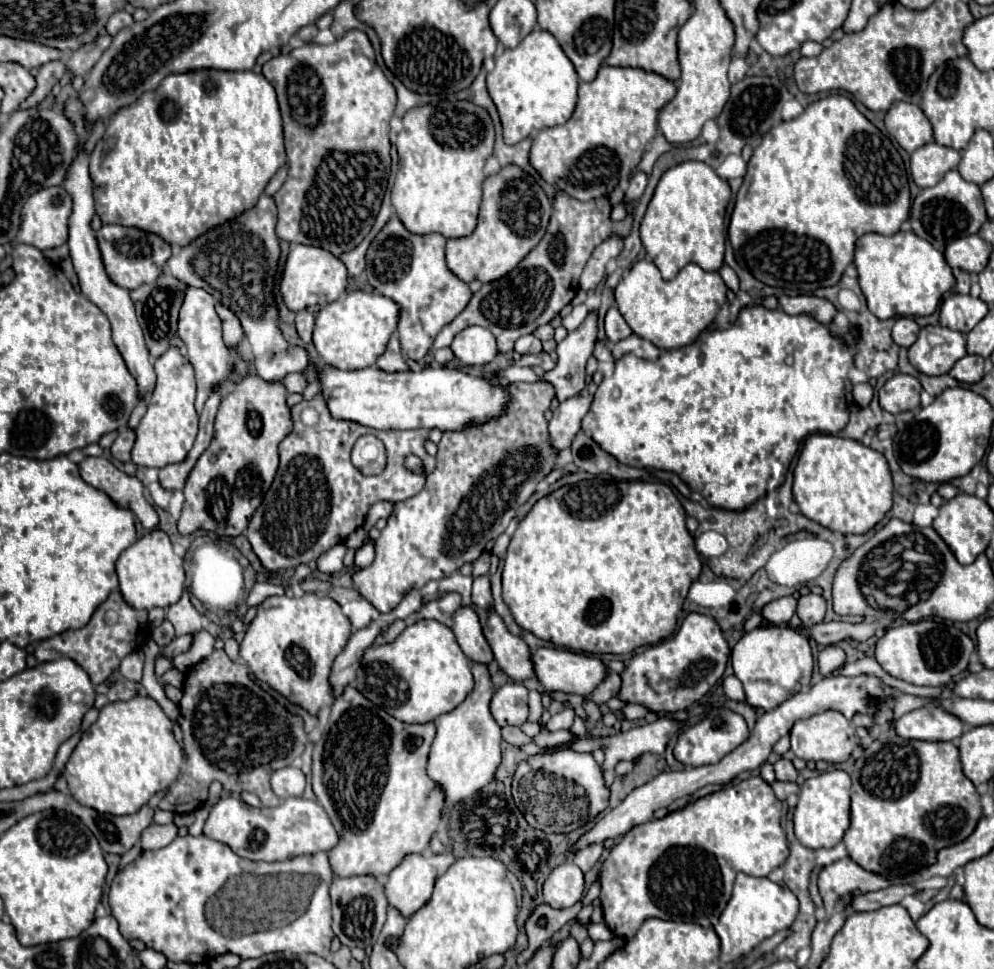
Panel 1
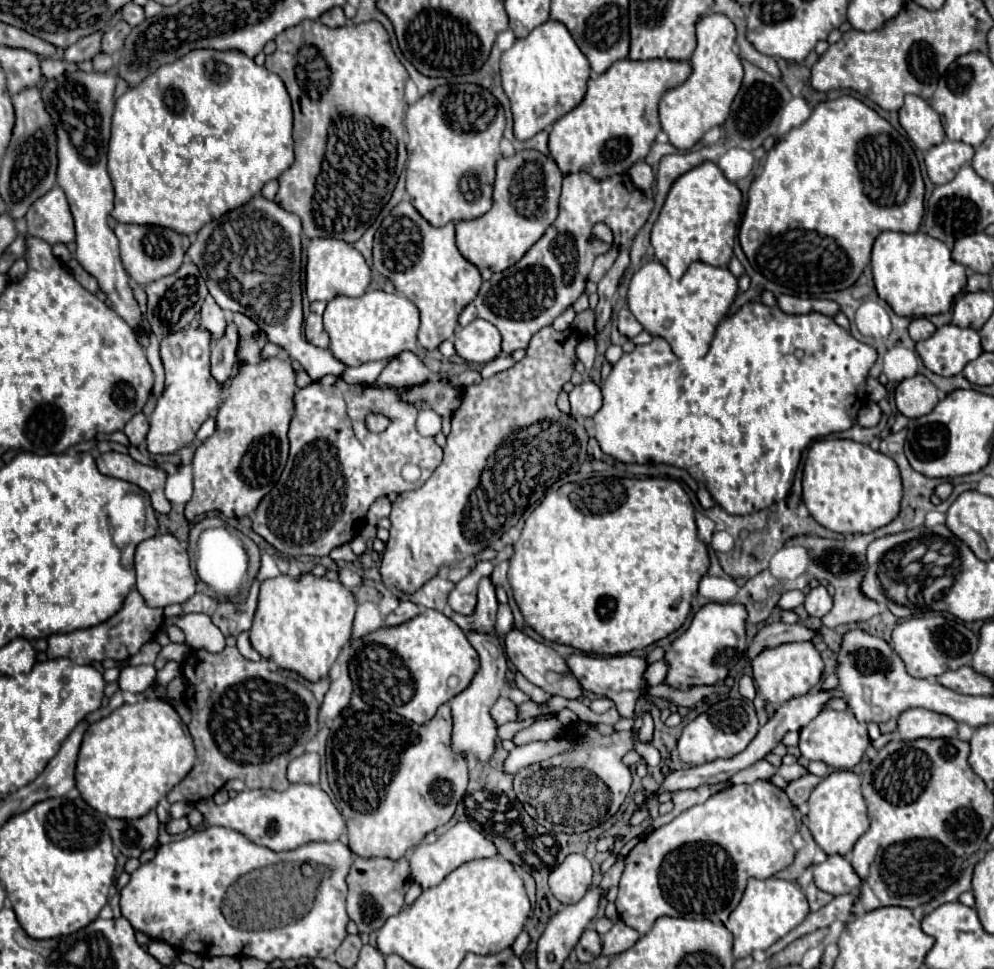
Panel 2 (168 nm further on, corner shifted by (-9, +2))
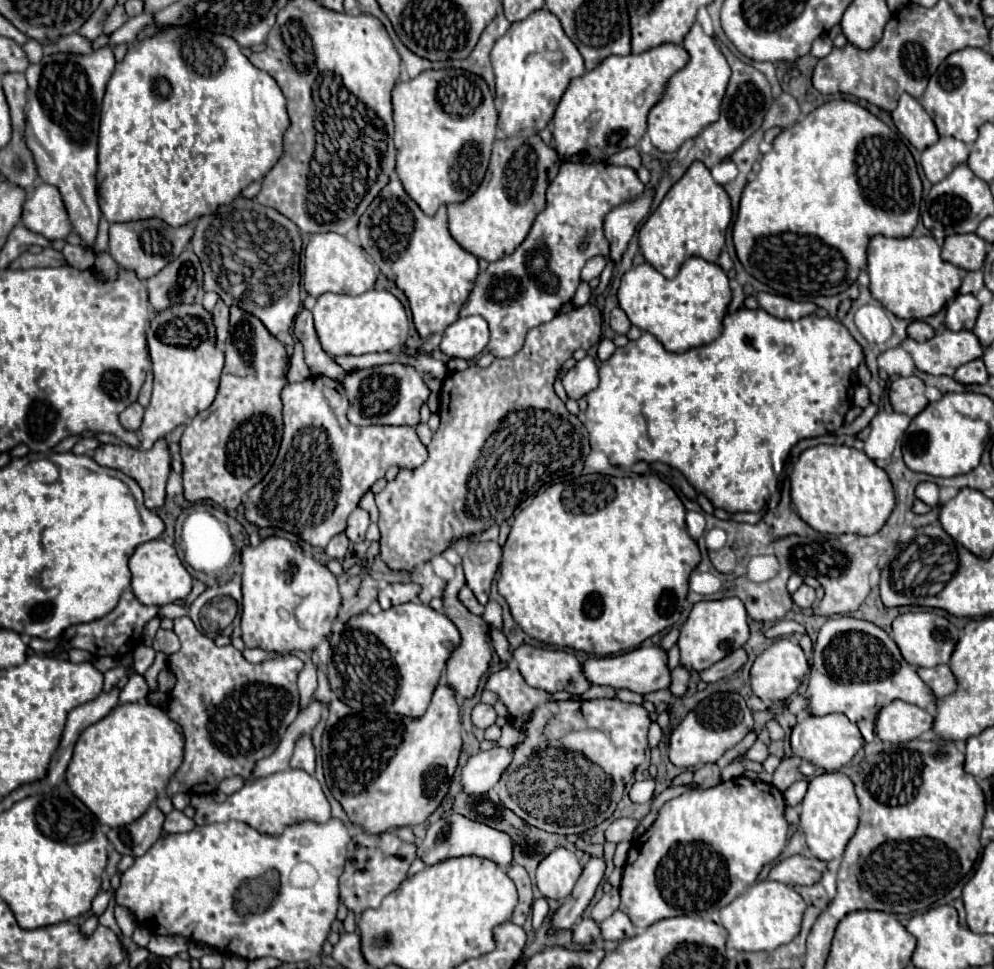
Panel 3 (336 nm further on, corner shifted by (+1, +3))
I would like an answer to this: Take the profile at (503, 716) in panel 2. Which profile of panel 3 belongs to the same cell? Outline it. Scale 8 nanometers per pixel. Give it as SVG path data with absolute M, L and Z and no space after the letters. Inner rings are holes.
M477 704L477 706L473 708L473 712L471 712L471 722L473 722L473 726L477 726L477 728L481 728L481 730L489 728L489 726L495 722L495 718L497 718L497 714L495 714L493 706L489 706L489 704Z

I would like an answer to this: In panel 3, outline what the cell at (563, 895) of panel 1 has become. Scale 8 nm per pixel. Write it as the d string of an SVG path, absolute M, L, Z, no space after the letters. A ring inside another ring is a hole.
M555 848L537 866L537 888L545 898L563 900L571 894L579 876L581 864L575 852L567 848Z

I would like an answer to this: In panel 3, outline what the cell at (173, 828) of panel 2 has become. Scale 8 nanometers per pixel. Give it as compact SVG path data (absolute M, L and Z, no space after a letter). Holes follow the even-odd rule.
M173 810L167 814L163 828L165 832L175 834L175 832L189 832L195 828L195 824L193 824L193 818L187 818L181 810Z

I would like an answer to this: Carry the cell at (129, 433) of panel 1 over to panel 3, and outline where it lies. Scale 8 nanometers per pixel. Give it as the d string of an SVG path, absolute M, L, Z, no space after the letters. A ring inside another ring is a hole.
M133 402L131 406L127 406L127 408L119 414L121 426L127 428L127 430L137 432L139 426L141 426L141 420L143 420L143 412L145 412L145 408L143 408L139 402Z

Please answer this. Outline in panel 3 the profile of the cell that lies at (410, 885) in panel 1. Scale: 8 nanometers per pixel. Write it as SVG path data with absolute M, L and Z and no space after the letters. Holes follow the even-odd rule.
M451 814L447 818L439 818L435 824L427 828L427 836L417 844L417 856L427 866L457 856L481 856L493 860L501 868L509 868L513 862L513 840L509 840L505 832L497 832L487 824L477 824L477 820L469 820L461 814Z

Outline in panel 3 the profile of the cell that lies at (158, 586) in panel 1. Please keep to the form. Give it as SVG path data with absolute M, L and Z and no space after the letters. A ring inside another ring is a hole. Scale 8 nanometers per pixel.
M151 540L145 544L139 544L129 560L129 568L133 574L131 588L141 604L155 604L163 606L169 602L177 602L189 596L193 586L193 576L187 572L183 562L177 556L177 550L173 544L167 544L165 540Z

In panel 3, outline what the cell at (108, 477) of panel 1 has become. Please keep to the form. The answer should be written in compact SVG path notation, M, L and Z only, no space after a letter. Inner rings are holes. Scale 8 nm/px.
M161 438L157 440L157 444L151 450L141 450L141 448L131 448L127 444L101 444L95 454L93 460L101 466L109 466L109 468L117 468L123 470L125 474L133 476L137 480L137 484L141 486L143 494L145 494L145 506L155 510L161 508L165 502L165 486L167 486L167 478L171 474L171 454L169 454L169 446L167 442Z

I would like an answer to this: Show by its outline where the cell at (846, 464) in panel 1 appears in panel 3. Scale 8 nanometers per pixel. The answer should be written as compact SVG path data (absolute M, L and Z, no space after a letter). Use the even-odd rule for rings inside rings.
M829 444L807 448L795 462L791 472L791 502L813 530L837 536L871 536L883 528L895 508L893 486L885 470L857 448Z

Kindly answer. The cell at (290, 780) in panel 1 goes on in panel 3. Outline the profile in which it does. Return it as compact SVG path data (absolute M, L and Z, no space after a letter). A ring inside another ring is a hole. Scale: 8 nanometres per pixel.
M301 736L295 744L295 752L291 758L291 768L301 768L309 774L315 772L315 748L311 736Z

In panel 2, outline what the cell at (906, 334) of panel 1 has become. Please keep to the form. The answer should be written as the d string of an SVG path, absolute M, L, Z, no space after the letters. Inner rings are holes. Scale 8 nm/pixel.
M917 317L917 319L913 319L911 325L909 325L909 337L911 337L913 341L927 339L927 337L931 337L933 333L935 333L935 325L933 325L929 319L925 319L925 317Z

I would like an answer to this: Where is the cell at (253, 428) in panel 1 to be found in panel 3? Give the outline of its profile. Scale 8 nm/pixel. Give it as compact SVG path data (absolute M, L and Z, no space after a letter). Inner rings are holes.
M233 306L231 330L229 338L225 340L225 366L217 398L207 412L199 414L201 420L193 420L185 426L179 442L183 458L183 488L189 502L213 500L225 510L235 510L243 502L243 496L269 472L283 436L281 390L287 384L287 370L289 356L285 352L285 344L281 344L277 336L273 336L261 324L261 320L257 320L257 316L249 316L249 312Z

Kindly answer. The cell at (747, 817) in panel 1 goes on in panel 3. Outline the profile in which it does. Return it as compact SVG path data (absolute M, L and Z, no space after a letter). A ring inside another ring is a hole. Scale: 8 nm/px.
M739 776L707 790L685 792L665 802L651 828L631 844L619 888L619 910L625 912L641 930L673 916L711 918L715 912L733 902L747 886L751 886L763 866L773 862L783 852L787 828L785 800L773 784Z

